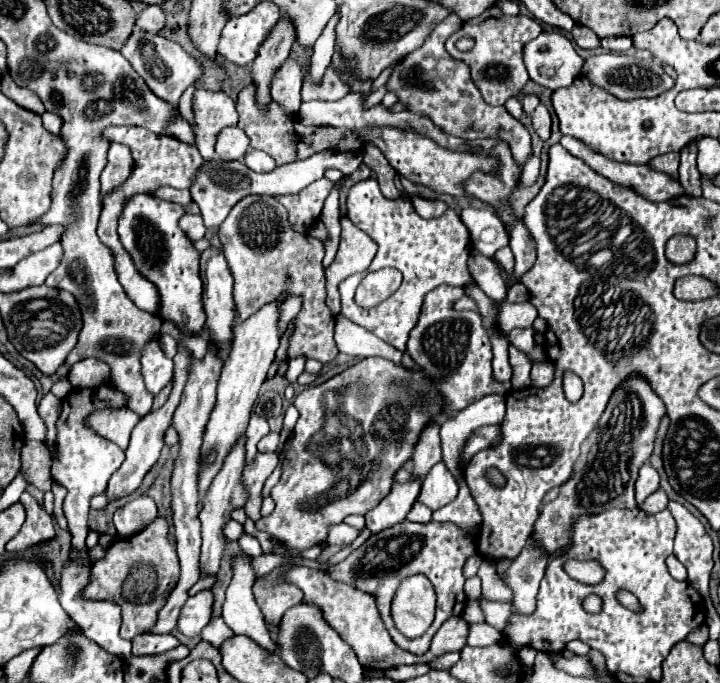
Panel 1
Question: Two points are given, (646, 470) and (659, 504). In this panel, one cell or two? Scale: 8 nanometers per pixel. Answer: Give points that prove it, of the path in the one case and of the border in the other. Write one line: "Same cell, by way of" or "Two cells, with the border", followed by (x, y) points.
Two cells, with the border (638, 505), (641, 505), (651, 494), (656, 492), (659, 488)

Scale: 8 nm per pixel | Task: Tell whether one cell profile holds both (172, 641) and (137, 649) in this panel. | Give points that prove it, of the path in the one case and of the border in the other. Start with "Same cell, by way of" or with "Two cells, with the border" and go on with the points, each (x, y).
Same cell, by way of (153, 641)

